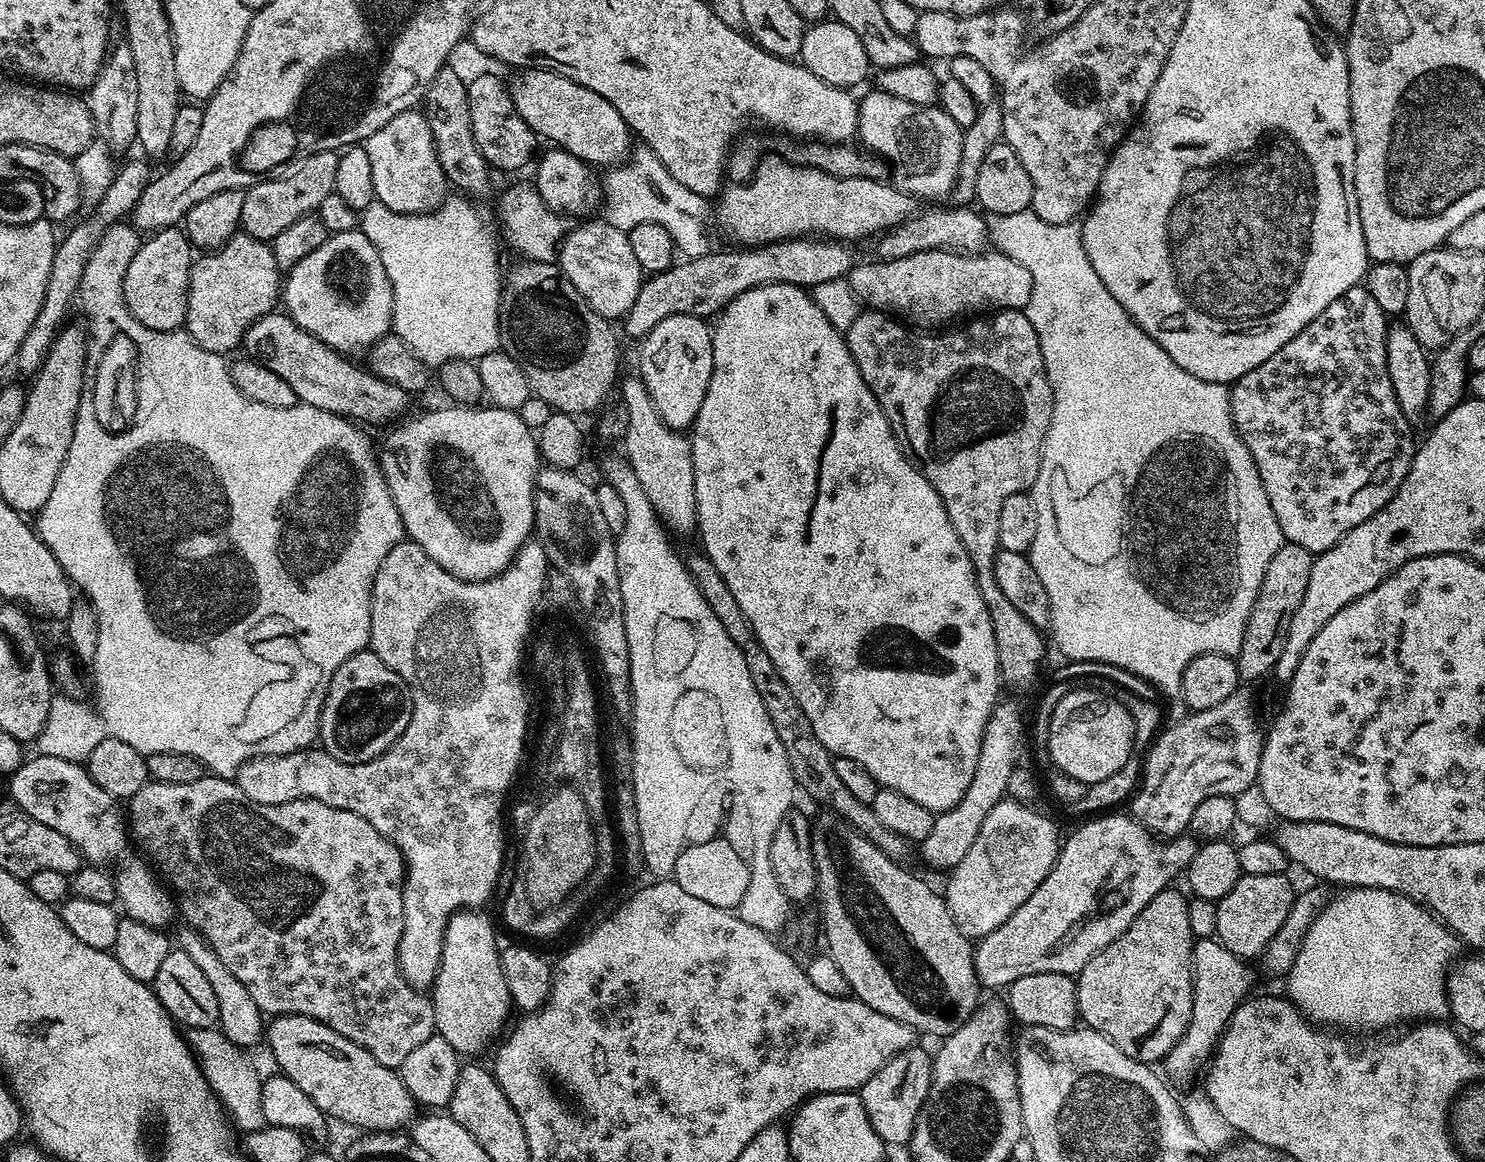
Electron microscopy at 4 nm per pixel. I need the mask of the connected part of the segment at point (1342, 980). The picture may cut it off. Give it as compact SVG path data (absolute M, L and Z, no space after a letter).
M1349 888L1347 890L1341 891L1339 893L1341 896L1333 895L1328 901L1328 905L1324 907L1319 914L1314 918L1314 922L1310 926L1310 930L1306 930L1306 936L1302 938L1302 944L1298 950L1298 956L1294 958L1294 964L1292 969L1288 971L1286 977L1286 983L1288 983L1288 992L1286 991L1287 999L1291 1000L1295 1004L1296 1009L1302 1013L1302 1015L1307 1016L1313 1024L1317 1026L1335 1026L1340 1030L1352 1030L1348 1028L1388 1028L1391 1024L1403 1025L1405 1022L1440 1022L1449 1015L1448 1010L1448 973L1450 971L1450 965L1457 959L1458 953L1456 951L1462 948L1461 941L1456 937L1456 935L1445 926L1442 921L1436 919L1431 912L1426 908L1421 908L1420 905L1415 904L1410 898L1406 898L1402 894L1397 892L1387 892L1381 888Z

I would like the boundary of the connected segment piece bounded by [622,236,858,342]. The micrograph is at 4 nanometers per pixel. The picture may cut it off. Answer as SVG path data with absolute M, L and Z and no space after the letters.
M798 236L794 240L779 240L773 244L732 250L736 252L709 250L704 256L685 259L685 264L673 263L672 267L667 268L666 271L649 275L641 283L636 305L629 310L627 316L623 317L624 332L628 336L633 336L636 342L640 342L650 334L650 330L654 330L654 326L658 326L658 322L662 322L662 318L670 318L674 314L690 314L691 316L703 316L705 318L715 317L724 311L726 305L734 302L734 298L738 298L738 294L750 290L754 286L789 284L790 286L814 290L826 282L845 279L858 263L858 257L852 248L855 247L843 240Z

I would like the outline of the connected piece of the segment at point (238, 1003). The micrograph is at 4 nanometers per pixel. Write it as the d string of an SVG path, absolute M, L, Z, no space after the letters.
M187 926L181 927L181 929L176 940L174 936L175 947L179 951L190 954L191 960L201 968L202 974L206 974L206 979L210 982L210 986L218 998L219 1030L241 1050L249 1050L248 1048L254 1047L259 1040L261 1043L266 1036L266 1016L260 1011L254 998L250 998L250 990L246 990L246 986L242 986L242 982L238 982L238 978L234 978L234 974L230 974L230 970L226 970L225 964L218 959L218 954L214 954L214 950L206 942L206 938L202 938L202 934L198 934L193 928Z

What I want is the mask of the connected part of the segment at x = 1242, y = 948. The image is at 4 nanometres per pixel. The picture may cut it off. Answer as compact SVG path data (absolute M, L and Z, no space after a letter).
M1241 875L1234 890L1230 890L1226 898L1216 901L1215 939L1226 946L1226 950L1241 958L1259 957L1263 954L1274 934L1278 934L1278 926L1286 922L1286 914L1290 914L1294 891L1292 892L1292 884L1288 879L1287 875Z

